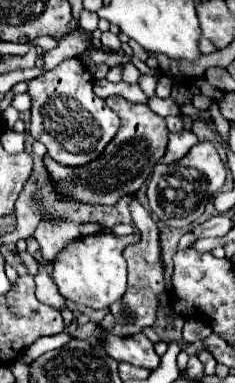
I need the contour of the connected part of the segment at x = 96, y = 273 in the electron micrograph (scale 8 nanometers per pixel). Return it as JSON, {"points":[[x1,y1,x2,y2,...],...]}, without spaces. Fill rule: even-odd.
{"points":[[100,233,78,237,72,243,64,245,64,249,52,261,52,279,58,285,60,295,76,305,86,305,90,309,110,307,126,291,126,261,122,257,122,249,138,241,140,233,126,237]]}

